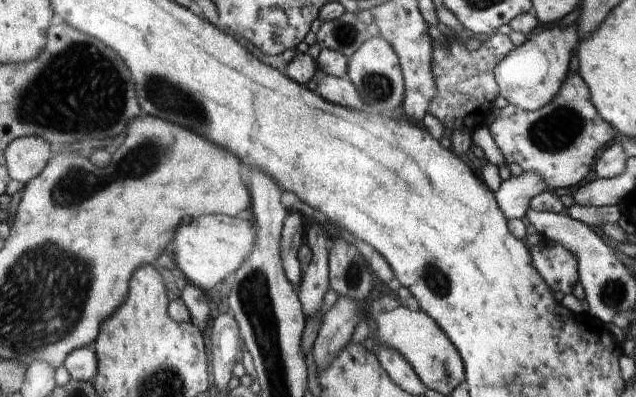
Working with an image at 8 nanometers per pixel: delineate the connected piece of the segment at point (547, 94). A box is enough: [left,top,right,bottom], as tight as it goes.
[495,23,579,112]

